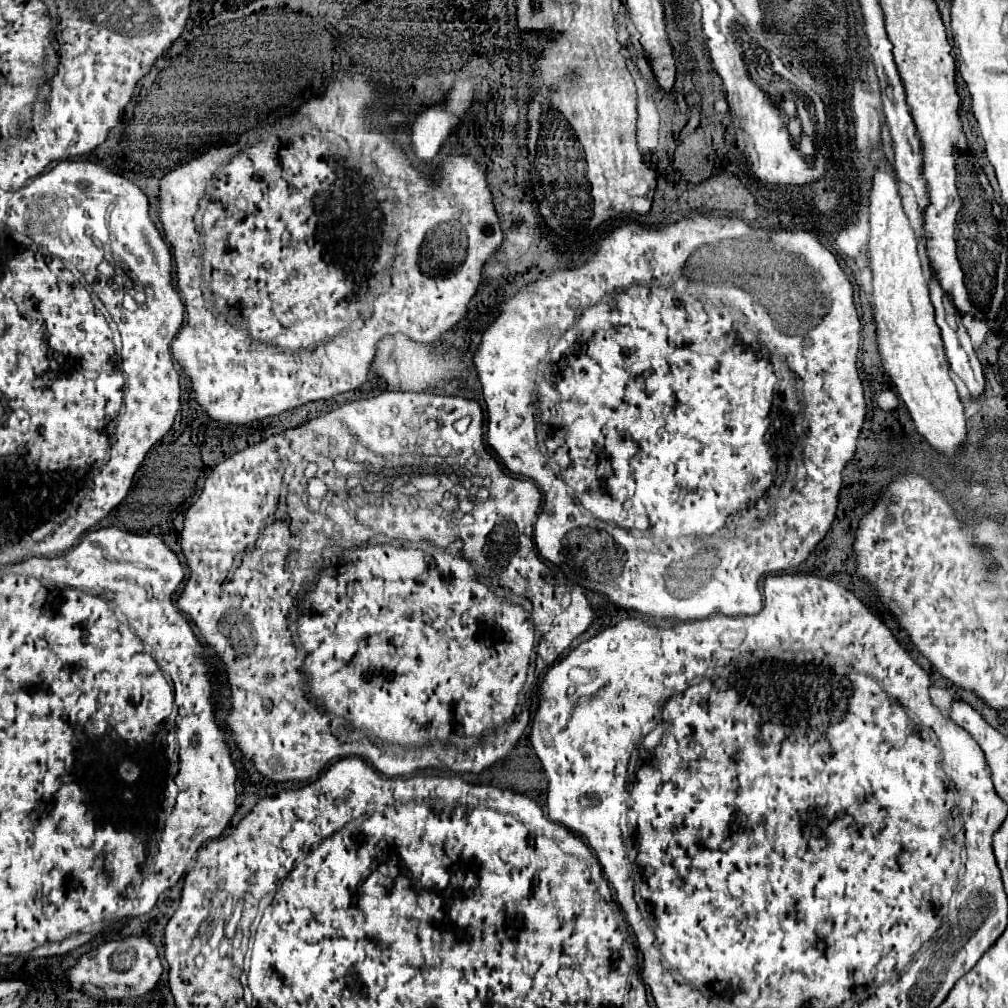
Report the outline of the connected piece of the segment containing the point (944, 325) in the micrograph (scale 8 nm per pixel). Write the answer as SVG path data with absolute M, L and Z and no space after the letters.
M932 275L930 277L930 299L932 299L932 305L936 309L936 325L940 327L942 331L942 341L944 341L944 349L946 349L946 357L948 357L948 363L952 367L952 371L966 383L966 387L970 389L972 397L980 397L980 393L984 391L984 373L982 373L982 365L974 353L974 347L970 343L970 335L966 333L964 325L962 325L962 315L960 311L954 307L952 303L952 297L940 287L940 283L936 281L936 277Z

